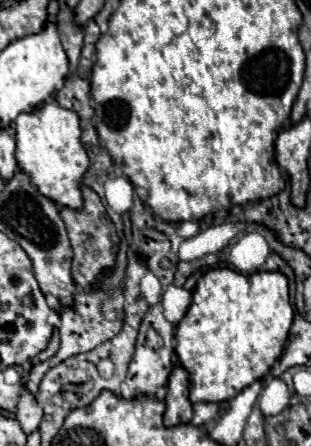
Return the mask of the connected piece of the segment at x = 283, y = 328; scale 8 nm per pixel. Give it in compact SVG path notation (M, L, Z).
M230 268L208 270L192 292L192 304L176 326L176 354L180 364L190 372L192 402L226 402L252 382L264 378L272 364L280 358L294 310L288 298L288 278L282 272L256 272L244 276Z

